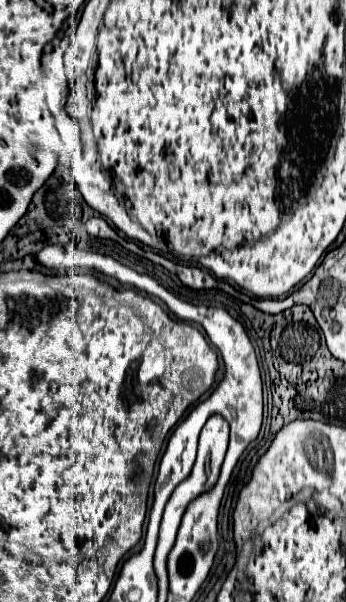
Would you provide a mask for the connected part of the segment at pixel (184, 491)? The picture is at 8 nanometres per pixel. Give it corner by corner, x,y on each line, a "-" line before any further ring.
211,416
211,418
207,420
207,424
203,426
201,436
199,436
199,452
197,452
197,460
195,460
195,466
193,466
189,478
185,478
185,480
175,488
175,492
171,494
171,498
169,498
169,502
167,502
167,506
165,506
155,558
167,558
167,556
169,556
169,552
171,552
171,548
173,548
173,544
175,544
175,536
177,536
181,518
183,518
185,508
189,506
189,502
195,500
197,496
201,496
203,492
209,492
209,490
217,484
219,470
221,470
221,464
223,464
223,458
225,458
225,452
227,452
227,442
229,442
229,424
227,424
227,420
221,418
221,416

